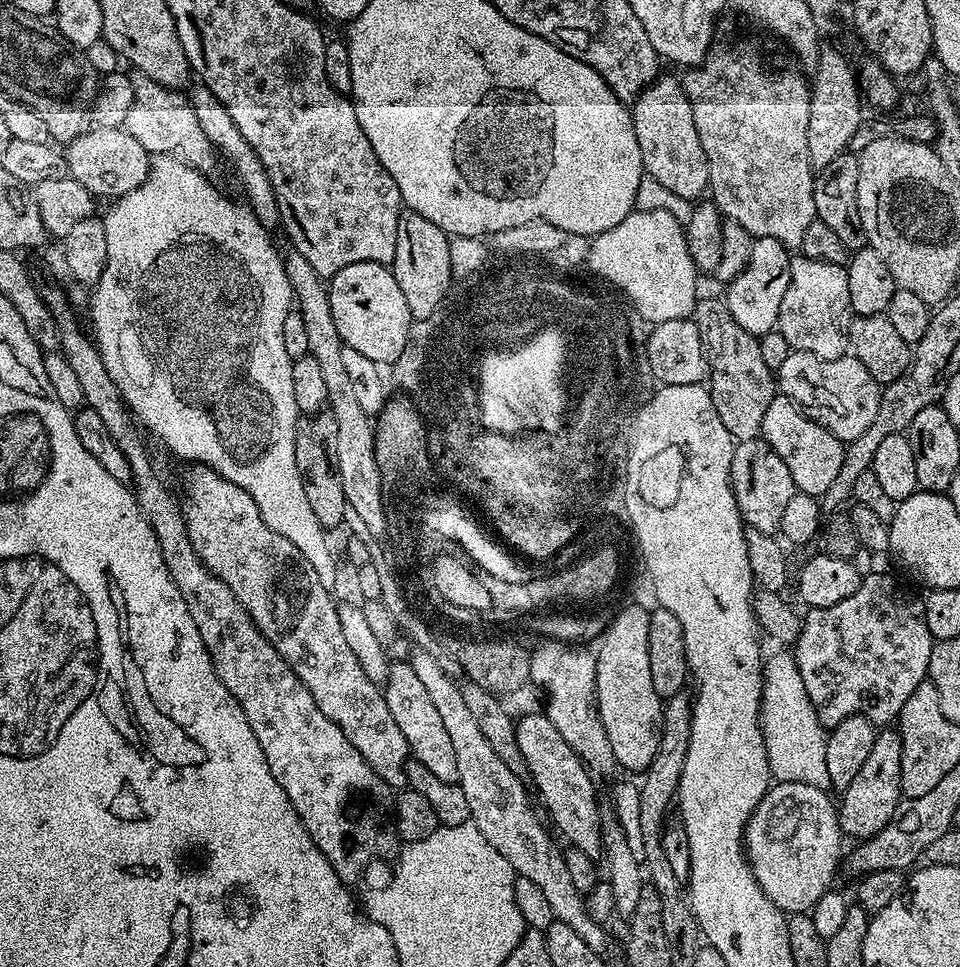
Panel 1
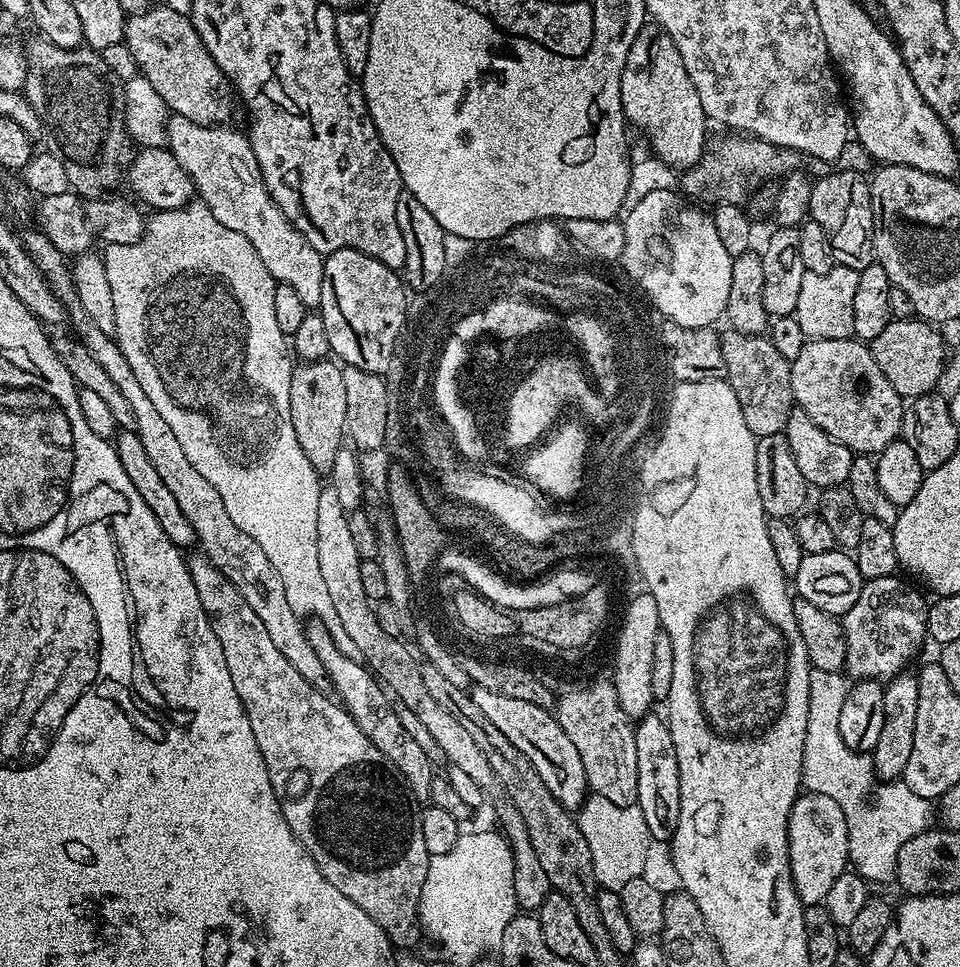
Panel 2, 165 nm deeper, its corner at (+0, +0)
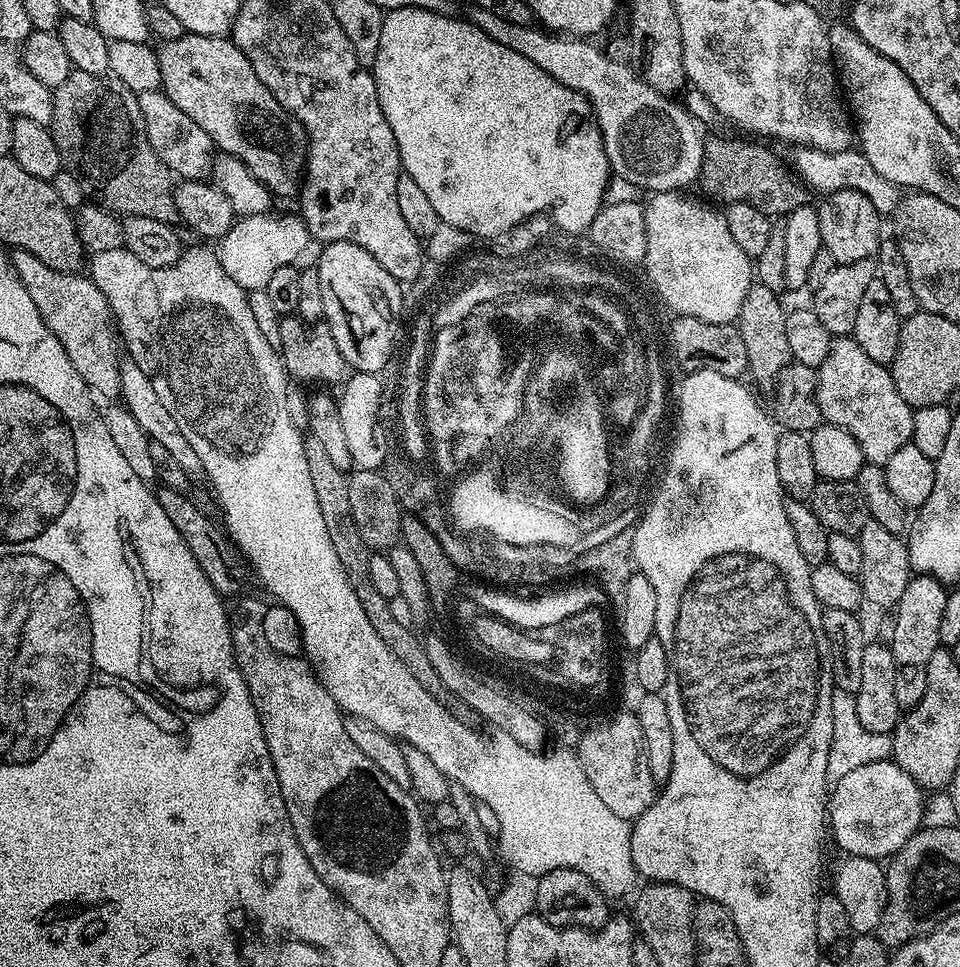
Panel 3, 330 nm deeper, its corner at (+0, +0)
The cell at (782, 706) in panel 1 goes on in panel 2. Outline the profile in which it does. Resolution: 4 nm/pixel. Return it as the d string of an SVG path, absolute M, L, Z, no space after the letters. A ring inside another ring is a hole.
M813 668L810 674L810 714L802 754L802 784L807 791L826 794L826 798L834 798L842 806L848 827L848 859L854 871L869 885L891 885L896 879L898 850L919 832L929 831L928 823L934 820L934 804L914 794L902 778L881 783L871 800L872 787L878 784L871 755L850 750L838 730L842 702L846 702L849 687L849 681L840 672Z

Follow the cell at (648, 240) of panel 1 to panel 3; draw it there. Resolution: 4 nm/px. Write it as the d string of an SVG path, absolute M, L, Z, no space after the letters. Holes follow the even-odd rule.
M677 190L653 192L647 197L646 203L649 205L649 245L647 249L652 276L655 277L664 296L667 296L676 308L684 309L689 316L702 318L702 322L730 324L739 321L742 298L746 298L754 282L753 257L747 256L742 246L734 242L734 238L730 235L730 226L726 226L723 211L715 212L712 208L704 208L703 199L695 200L692 196L684 195L688 194Z

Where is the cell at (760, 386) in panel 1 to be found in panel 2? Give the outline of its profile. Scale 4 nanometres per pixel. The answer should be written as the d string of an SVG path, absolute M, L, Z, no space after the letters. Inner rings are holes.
M728 330L721 335L720 345L724 376L738 398L738 406L742 406L742 418L746 418L746 426L750 426L758 438L783 432L794 407L790 361L774 350L771 339L764 334L751 336Z

